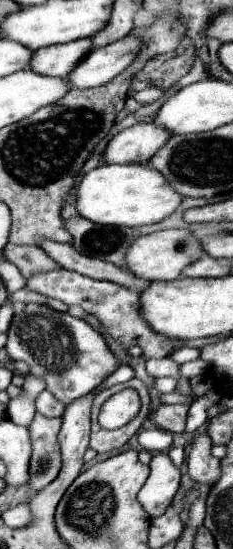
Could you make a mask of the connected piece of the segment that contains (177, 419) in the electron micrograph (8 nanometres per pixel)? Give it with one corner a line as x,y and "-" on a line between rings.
161,405
153,419
155,423
169,431
169,433
183,433
185,431
185,421
187,421
187,411
189,411
189,405

